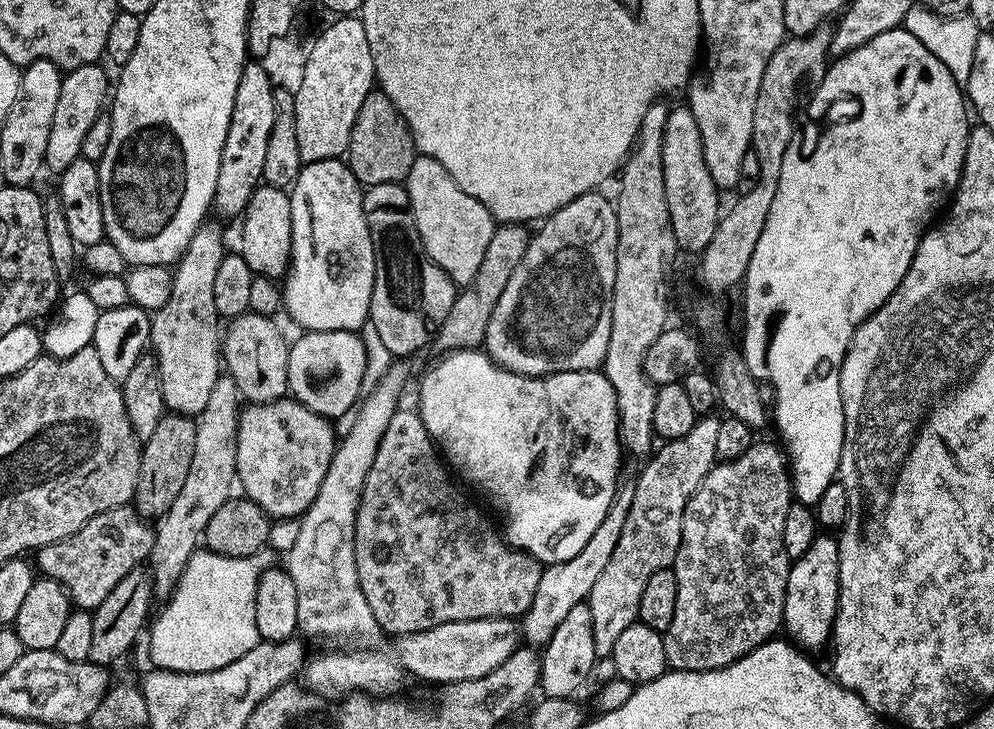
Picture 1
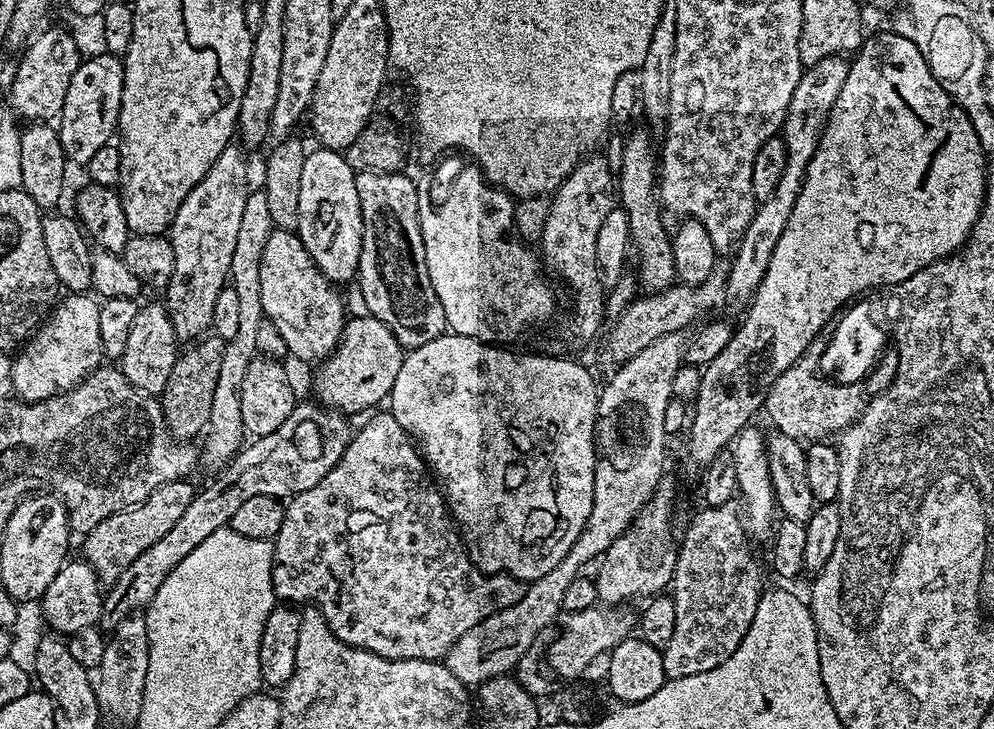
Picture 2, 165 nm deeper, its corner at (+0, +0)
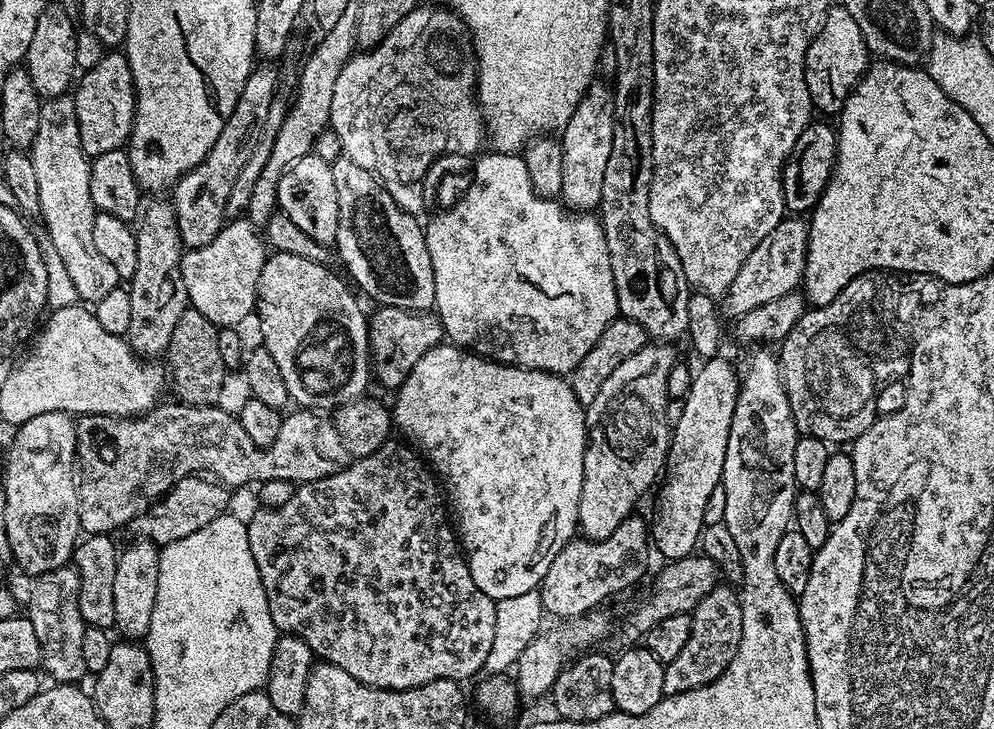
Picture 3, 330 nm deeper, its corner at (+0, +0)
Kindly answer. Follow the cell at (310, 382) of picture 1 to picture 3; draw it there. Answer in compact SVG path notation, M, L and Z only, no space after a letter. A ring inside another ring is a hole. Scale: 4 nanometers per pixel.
M383 306L375 309L377 312L371 313L368 320L368 351L370 353L370 368L376 376L391 390L399 389L400 384L410 374L410 370L414 370L414 366L418 362L418 358L422 358L422 354L426 354L430 349L435 348L437 344L445 339L444 327L439 316L435 311L411 312L410 310L402 310L401 308L386 308Z

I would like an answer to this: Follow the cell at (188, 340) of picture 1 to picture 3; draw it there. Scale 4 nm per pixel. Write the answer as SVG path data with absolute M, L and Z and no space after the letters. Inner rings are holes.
M268 62L253 67L246 78L246 86L242 86L242 94L226 126L222 126L222 134L218 134L214 146L210 146L210 150L198 162L198 166L194 166L174 185L176 221L180 231L180 243L185 249L200 248L206 242L210 242L226 223L224 215L226 198L230 198L234 178L238 178L238 170L246 166L246 158L250 158L256 139L260 136L260 130L270 114L270 106L278 96L276 72L272 68L275 67Z

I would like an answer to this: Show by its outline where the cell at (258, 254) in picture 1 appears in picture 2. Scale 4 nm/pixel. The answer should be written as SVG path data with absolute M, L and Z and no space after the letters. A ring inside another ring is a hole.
M276 228L262 253L262 310L278 326L288 347L288 356L319 362L336 348L346 323L344 304L327 278L314 266L306 246L296 232Z

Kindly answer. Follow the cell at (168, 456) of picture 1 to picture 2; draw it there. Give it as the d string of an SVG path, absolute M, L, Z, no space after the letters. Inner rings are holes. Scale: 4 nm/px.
M210 334L187 348L189 349L185 353L183 351L177 357L173 373L166 382L163 394L158 398L168 431L172 433L172 439L177 442L195 441L197 439L195 436L199 437L208 427L225 344L223 339Z

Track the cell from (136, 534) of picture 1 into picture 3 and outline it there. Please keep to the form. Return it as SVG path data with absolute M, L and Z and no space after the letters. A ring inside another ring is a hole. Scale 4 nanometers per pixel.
M204 474L183 476L148 511L136 517L134 527L140 531L141 537L151 540L157 546L173 544L178 542L178 538L186 538L186 534L194 534L194 530L202 530L202 526L210 526L214 518L225 515L229 511L228 495L229 489L215 478Z

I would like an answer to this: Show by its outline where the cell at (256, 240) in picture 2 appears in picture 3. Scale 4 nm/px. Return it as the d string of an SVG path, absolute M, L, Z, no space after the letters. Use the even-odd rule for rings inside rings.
M359 3L346 6L342 18L329 32L323 33L316 44L316 49L308 56L304 69L300 72L300 81L296 84L296 101L285 111L284 121L274 138L274 150L270 150L270 158L258 178L254 182L254 194L250 194L250 202L246 213L247 219L257 226L263 226L278 211L276 190L282 174L294 166L302 158L313 151L318 139L331 125L330 104L334 102L334 82L338 82L338 74L342 74L344 63L352 59L357 47L356 31L358 30Z

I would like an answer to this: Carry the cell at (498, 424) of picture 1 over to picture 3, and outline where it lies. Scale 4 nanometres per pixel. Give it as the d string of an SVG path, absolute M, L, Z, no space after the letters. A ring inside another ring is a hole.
M441 342L426 354L422 354L422 358L418 358L414 370L410 370L410 374L400 384L395 396L395 427L400 427L401 434L405 436L401 437L409 445L419 449L423 459L431 465L435 475L442 481L442 488L447 499L448 496L452 499L450 512L454 517L455 527L458 529L458 540L462 545L463 555L468 561L468 569L474 578L474 586L478 586L478 590L482 590L482 594L486 594L495 601L517 597L518 594L539 589L540 580L546 574L550 562L556 557L557 552L577 535L580 523L578 502L582 498L586 408L585 405L578 402L571 383L563 375L554 372L539 372L533 368L516 368L513 364L500 364L496 360L489 360L487 356L478 356L475 352L458 348L451 342Z

